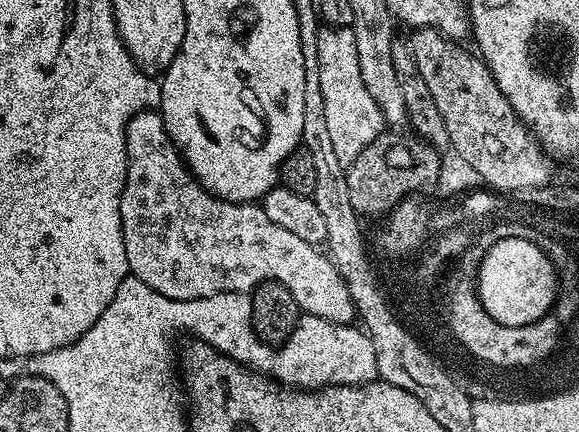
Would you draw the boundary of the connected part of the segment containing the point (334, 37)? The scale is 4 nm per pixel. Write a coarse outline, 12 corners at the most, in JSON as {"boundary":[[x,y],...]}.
{"boundary":[[349,26],[318,32],[320,96],[336,160],[384,133]]}

